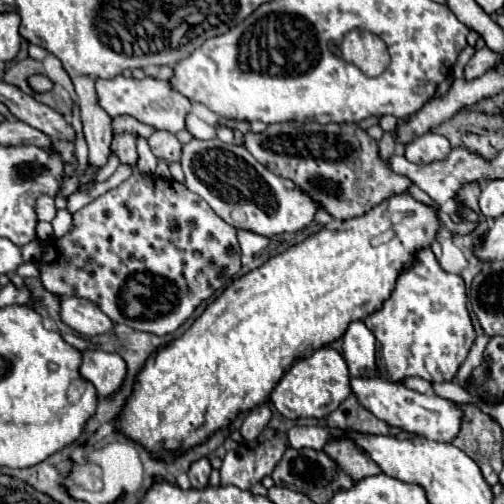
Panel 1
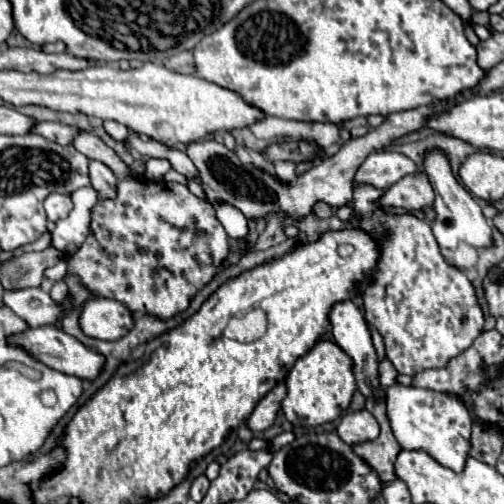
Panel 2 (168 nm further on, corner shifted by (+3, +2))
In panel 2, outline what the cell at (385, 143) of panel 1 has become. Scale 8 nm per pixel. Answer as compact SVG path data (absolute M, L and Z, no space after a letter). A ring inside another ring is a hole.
M354 190L352 206L360 216L360 226L366 230L374 242L378 242L380 258L374 270L370 284L364 290L364 316L366 320L378 328L386 344L386 356L394 364L400 374L414 376L428 368L444 368L450 358L462 354L472 346L474 338L478 338L484 330L484 312L478 304L476 290L466 274L458 268L452 268L432 234L432 228L426 220L414 214L388 214L378 204L384 190Z

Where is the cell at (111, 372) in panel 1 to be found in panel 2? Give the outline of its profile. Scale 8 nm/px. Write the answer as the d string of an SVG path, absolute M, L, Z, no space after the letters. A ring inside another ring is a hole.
M40 326L38 330L26 328L22 334L10 334L10 338L6 338L6 342L10 342L10 346L18 346L18 348L26 350L34 360L38 360L54 370L60 370L64 374L72 374L72 376L78 376L84 380L94 380L104 364L102 354L86 348L74 336L68 336L66 332L58 330L56 326Z

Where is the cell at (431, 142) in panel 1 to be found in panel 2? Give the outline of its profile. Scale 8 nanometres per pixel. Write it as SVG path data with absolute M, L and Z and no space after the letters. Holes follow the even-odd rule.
M440 150L426 152L424 172L428 174L428 180L430 180L430 184L432 184L434 192L436 192L436 202L434 202L436 222L432 224L432 232L436 236L438 246L440 248L458 248L458 244L470 244L470 246L476 246L476 248L494 246L492 226L484 218L482 208L478 206L478 202L452 176L452 170L450 170L450 164L446 160L446 154L440 152Z

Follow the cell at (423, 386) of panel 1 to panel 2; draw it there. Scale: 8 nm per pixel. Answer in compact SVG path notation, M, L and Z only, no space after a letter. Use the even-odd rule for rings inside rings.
M388 358L380 360L380 384L386 388L386 386L392 386L396 382L396 370L392 366L392 362Z

